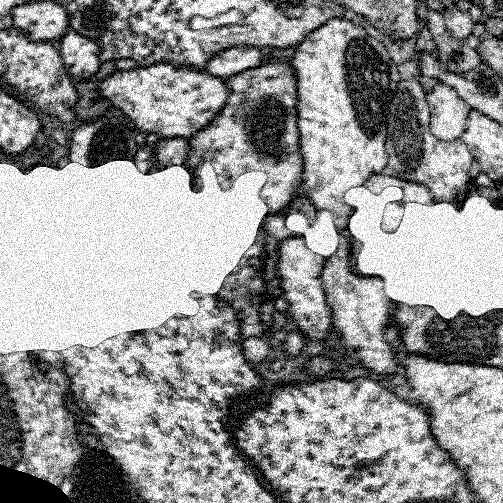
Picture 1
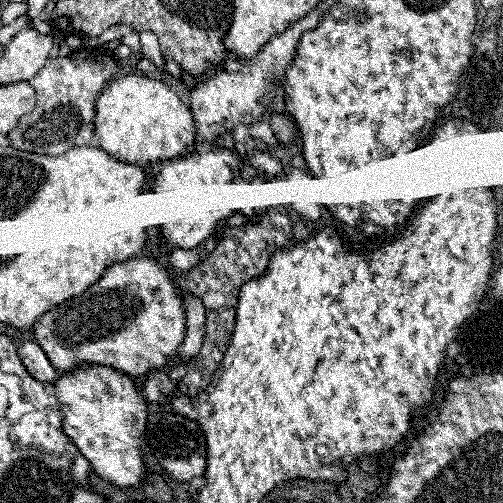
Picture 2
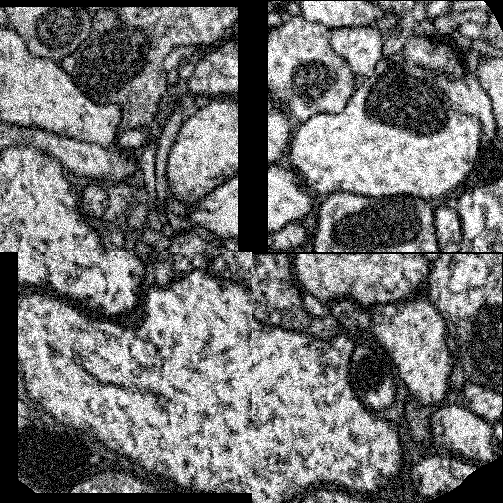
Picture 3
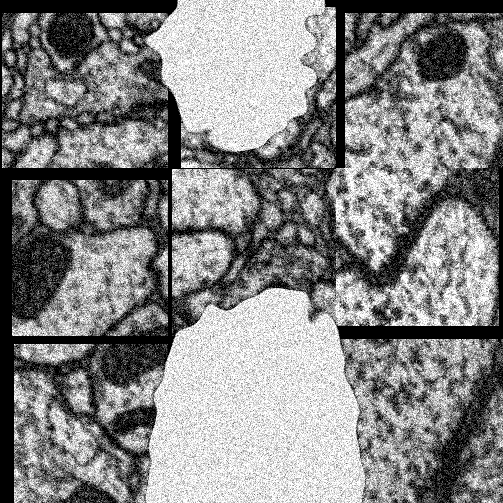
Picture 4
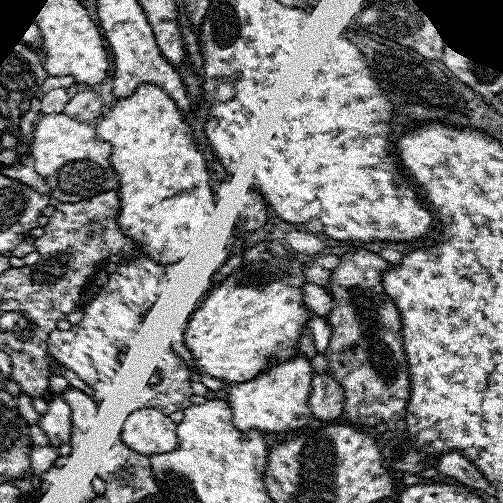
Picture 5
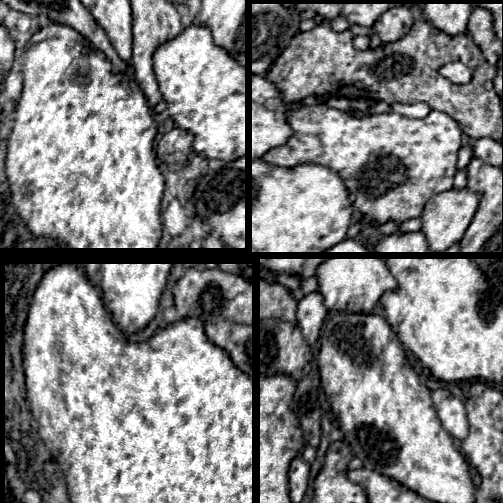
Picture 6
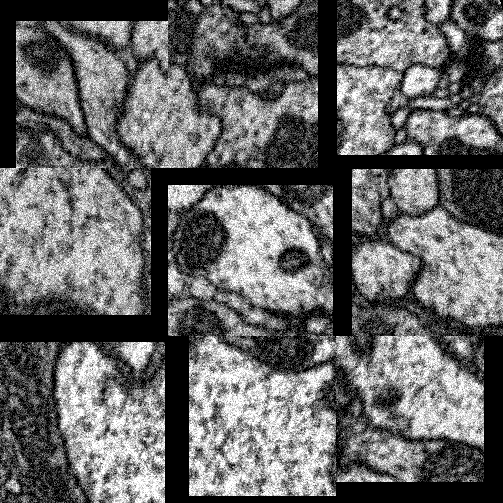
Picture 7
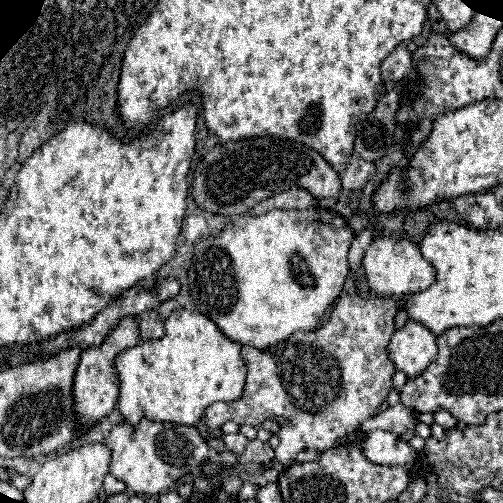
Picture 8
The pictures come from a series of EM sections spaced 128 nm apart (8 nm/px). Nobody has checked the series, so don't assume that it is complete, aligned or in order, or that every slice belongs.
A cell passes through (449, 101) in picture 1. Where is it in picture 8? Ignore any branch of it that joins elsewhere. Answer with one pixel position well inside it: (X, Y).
(413, 346)

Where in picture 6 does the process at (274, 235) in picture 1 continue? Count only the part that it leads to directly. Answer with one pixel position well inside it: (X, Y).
(310, 315)

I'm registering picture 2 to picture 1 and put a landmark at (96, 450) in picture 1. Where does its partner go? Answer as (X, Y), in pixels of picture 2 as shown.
(457, 354)

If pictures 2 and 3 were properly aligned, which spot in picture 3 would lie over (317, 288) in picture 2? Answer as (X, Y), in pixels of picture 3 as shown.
(182, 320)

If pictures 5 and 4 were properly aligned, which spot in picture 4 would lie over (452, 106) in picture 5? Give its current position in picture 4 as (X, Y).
(488, 245)

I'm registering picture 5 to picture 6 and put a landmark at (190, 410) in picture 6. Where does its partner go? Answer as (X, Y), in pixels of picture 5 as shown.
(471, 339)

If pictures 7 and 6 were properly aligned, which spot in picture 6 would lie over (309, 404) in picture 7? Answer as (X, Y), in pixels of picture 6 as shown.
(274, 410)

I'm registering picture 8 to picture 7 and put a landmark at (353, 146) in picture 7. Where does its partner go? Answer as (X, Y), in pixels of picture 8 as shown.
(358, 375)

